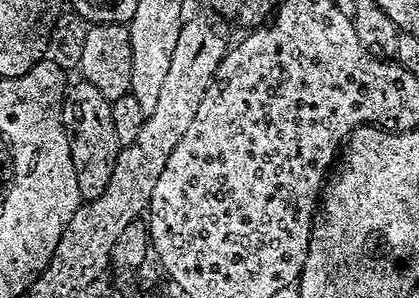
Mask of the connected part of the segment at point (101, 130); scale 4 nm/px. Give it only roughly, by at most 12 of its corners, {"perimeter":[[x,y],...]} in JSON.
{"perimeter":[[93,85],[65,92],[60,118],[87,202],[122,147],[112,102]]}

